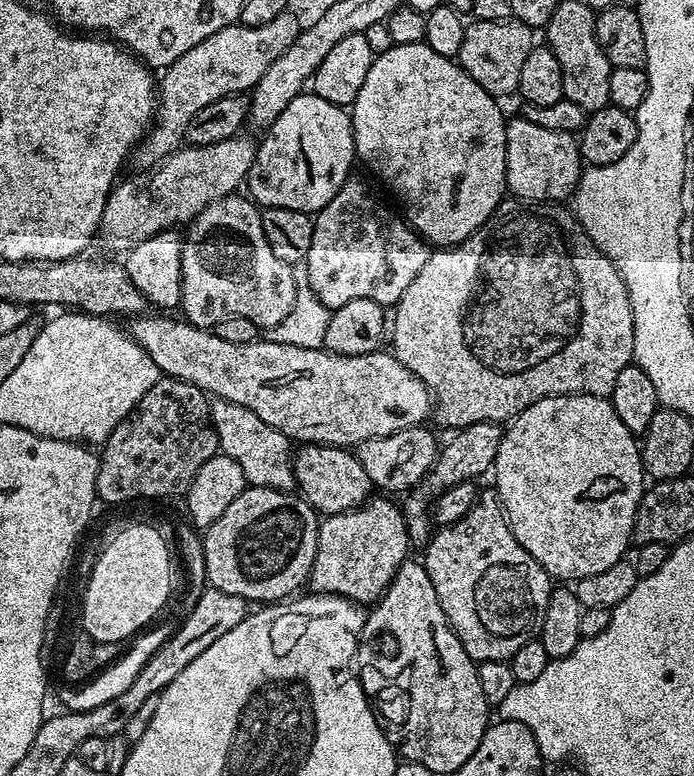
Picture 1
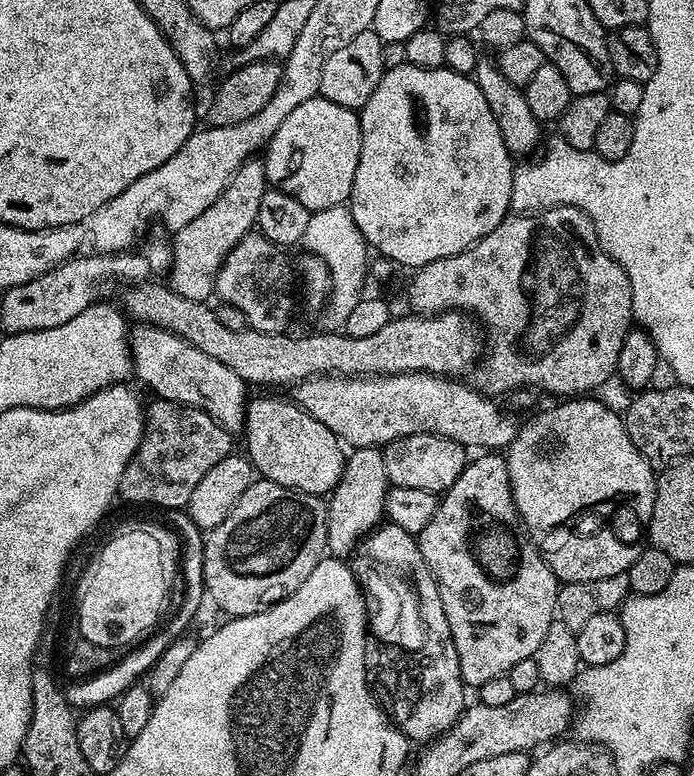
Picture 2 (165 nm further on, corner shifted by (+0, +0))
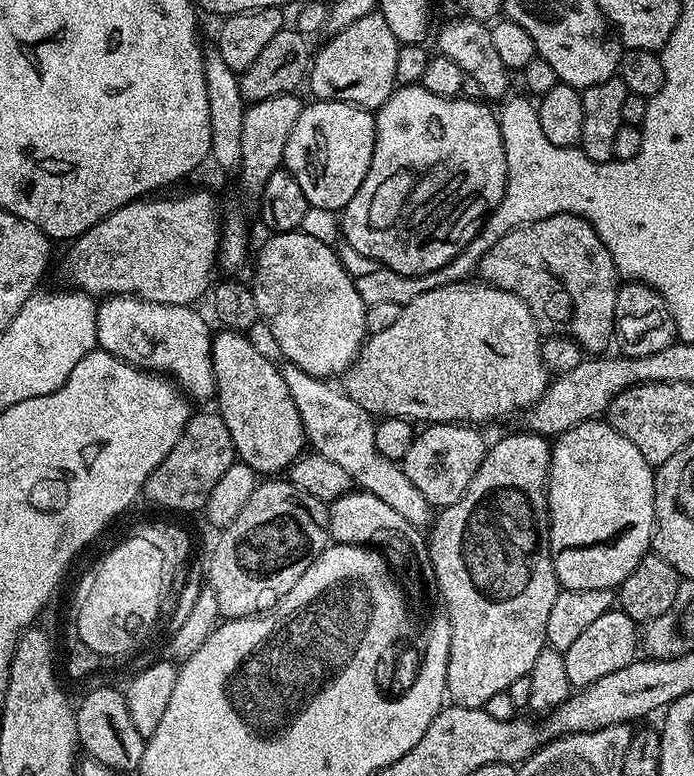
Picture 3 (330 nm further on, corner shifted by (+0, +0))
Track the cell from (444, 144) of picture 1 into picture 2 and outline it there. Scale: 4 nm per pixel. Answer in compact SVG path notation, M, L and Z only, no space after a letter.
M403 64L397 68L389 68L378 82L374 94L359 109L360 117L360 161L358 170L354 170L354 186L350 197L350 207L358 229L369 249L376 248L381 257L391 260L397 266L405 264L409 270L415 270L434 262L438 258L450 258L471 244L477 244L490 230L494 230L509 215L512 207L512 173L514 157L509 152L506 142L502 142L502 130L498 130L498 122L494 118L494 110L486 102L482 90L476 85L472 76L463 76L449 68L423 68L413 64Z

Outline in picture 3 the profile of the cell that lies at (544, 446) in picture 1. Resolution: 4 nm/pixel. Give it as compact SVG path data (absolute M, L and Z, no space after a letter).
M603 419L584 420L578 426L566 430L561 436L555 437L551 441L552 457L548 467L548 537L552 547L552 561L556 578L561 589L569 588L570 590L606 590L607 588L619 589L620 583L626 578L630 578L630 570L642 562L642 558L649 555L652 547L652 533L656 531L656 511L654 510L654 494L656 493L656 473L653 465L642 458L638 446L630 442L618 430L614 430Z

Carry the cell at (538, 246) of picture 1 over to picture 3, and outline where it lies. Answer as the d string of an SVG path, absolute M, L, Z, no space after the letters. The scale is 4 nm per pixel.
M563 212L528 224L525 228L513 228L498 242L494 242L494 246L490 246L488 253L480 260L478 276L483 283L493 284L495 288L520 296L545 333L571 337L585 353L603 353L600 351L608 343L613 343L618 273L612 255L606 250L602 238L598 238L589 220L571 212Z

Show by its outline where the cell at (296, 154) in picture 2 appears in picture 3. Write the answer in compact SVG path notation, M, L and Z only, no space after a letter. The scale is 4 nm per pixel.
M313 99L305 103L298 114L298 122L294 122L294 130L290 130L283 167L287 168L294 182L302 186L302 194L306 194L309 205L339 213L350 202L350 198L358 194L358 186L362 186L362 178L366 178L366 170L370 170L370 158L374 154L375 141L376 117L369 109L341 100Z

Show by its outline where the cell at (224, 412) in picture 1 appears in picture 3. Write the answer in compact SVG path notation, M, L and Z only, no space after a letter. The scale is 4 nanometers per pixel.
M139 296L101 299L96 305L96 343L99 351L114 354L135 368L167 374L178 385L179 391L193 401L211 401L216 394L212 365L213 333L208 332L207 322L196 310L187 304L163 304L142 300Z

